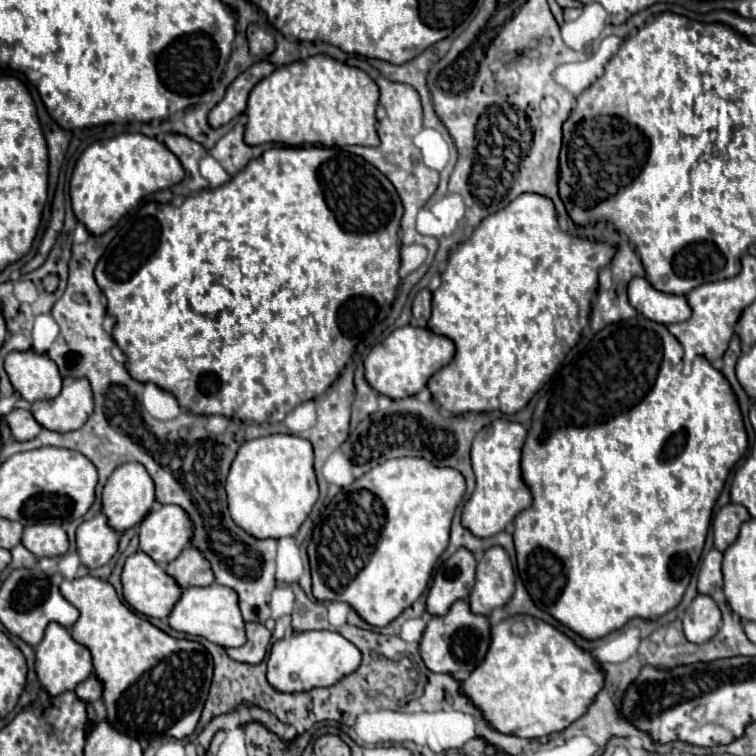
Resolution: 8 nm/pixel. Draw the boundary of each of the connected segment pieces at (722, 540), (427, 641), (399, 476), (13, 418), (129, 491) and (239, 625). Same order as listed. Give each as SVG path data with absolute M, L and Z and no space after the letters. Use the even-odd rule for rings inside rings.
M725 505L713 519L713 533L715 533L715 549L725 551L729 545L735 543L739 537L739 529L743 521L749 521L749 513L743 505Z
M455 601L447 615L431 617L419 643L421 659L425 661L427 669L431 669L433 673L451 673L451 675L455 673L469 675L483 661L487 647L489 647L489 619L471 613L467 601Z
M415 457L385 461L367 475L355 479L351 487L341 489L323 511L307 547L315 599L325 603L347 603L373 627L385 627L395 621L427 589L433 567L439 555L447 549L449 527L463 493L465 479L459 471L435 467L429 461Z
M15 409L5 419L7 419L7 425L11 427L11 435L15 441L31 441L41 431L39 423L33 419L33 415L29 411Z
M125 463L121 467L117 467L101 493L101 511L107 517L107 523L111 529L115 529L117 533L127 531L129 527L137 525L151 509L151 505L155 503L155 489L153 489L153 481L149 477L149 473L145 471L143 465L139 463Z
M211 583L209 587L189 587L181 593L181 599L175 603L171 609L167 623L171 629L193 635L193 637L203 637L215 645L221 647L241 647L245 643L245 623L241 617L241 611L237 607L237 595L233 589Z

